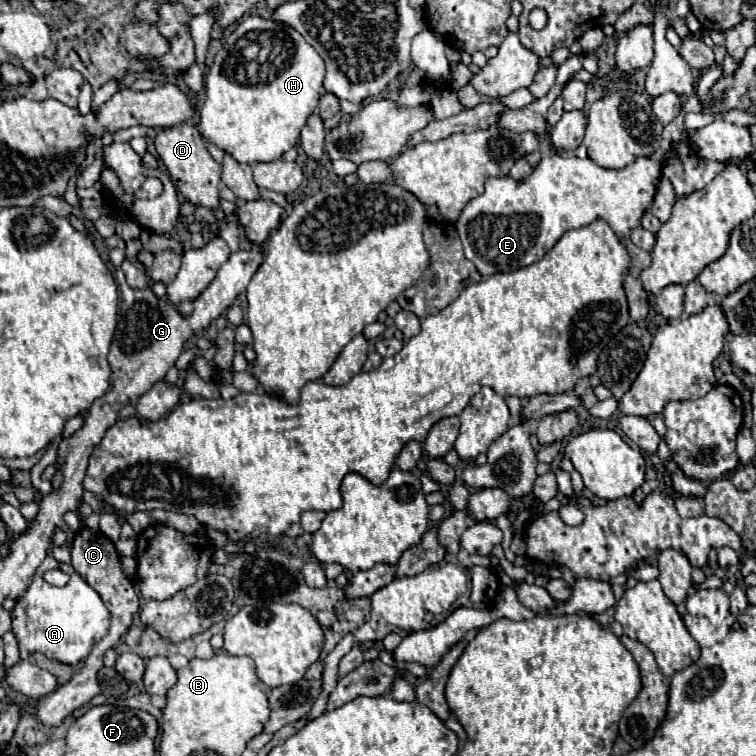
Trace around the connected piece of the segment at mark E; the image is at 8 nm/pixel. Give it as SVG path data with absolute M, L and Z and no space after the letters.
M546 154L524 180L514 180L510 176L488 178L484 194L470 200L456 222L456 230L464 246L464 256L482 276L520 270L538 262L562 238L564 232L588 226L596 218L606 220L616 236L624 240L632 228L640 226L640 216L650 208L660 170L662 162L652 158L638 158L634 164L622 170L606 170L594 164L590 158L578 158L574 154Z

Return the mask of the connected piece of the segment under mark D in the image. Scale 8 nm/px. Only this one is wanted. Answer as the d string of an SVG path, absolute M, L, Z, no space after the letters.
M180 124L166 128L158 132L156 140L156 152L162 158L164 166L168 168L168 174L176 186L176 190L190 200L196 206L206 206L216 210L218 208L218 182L220 182L220 166L212 160L212 156L206 150L206 142L196 130L194 124Z

